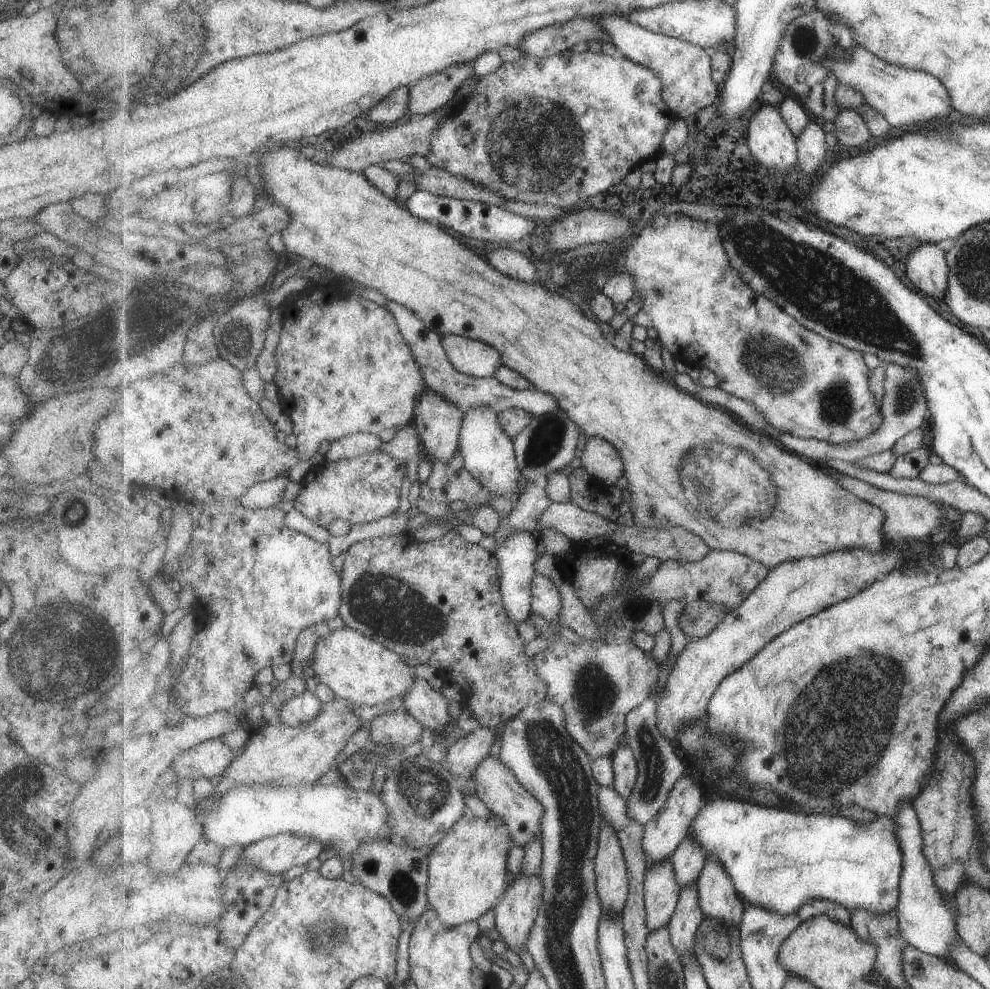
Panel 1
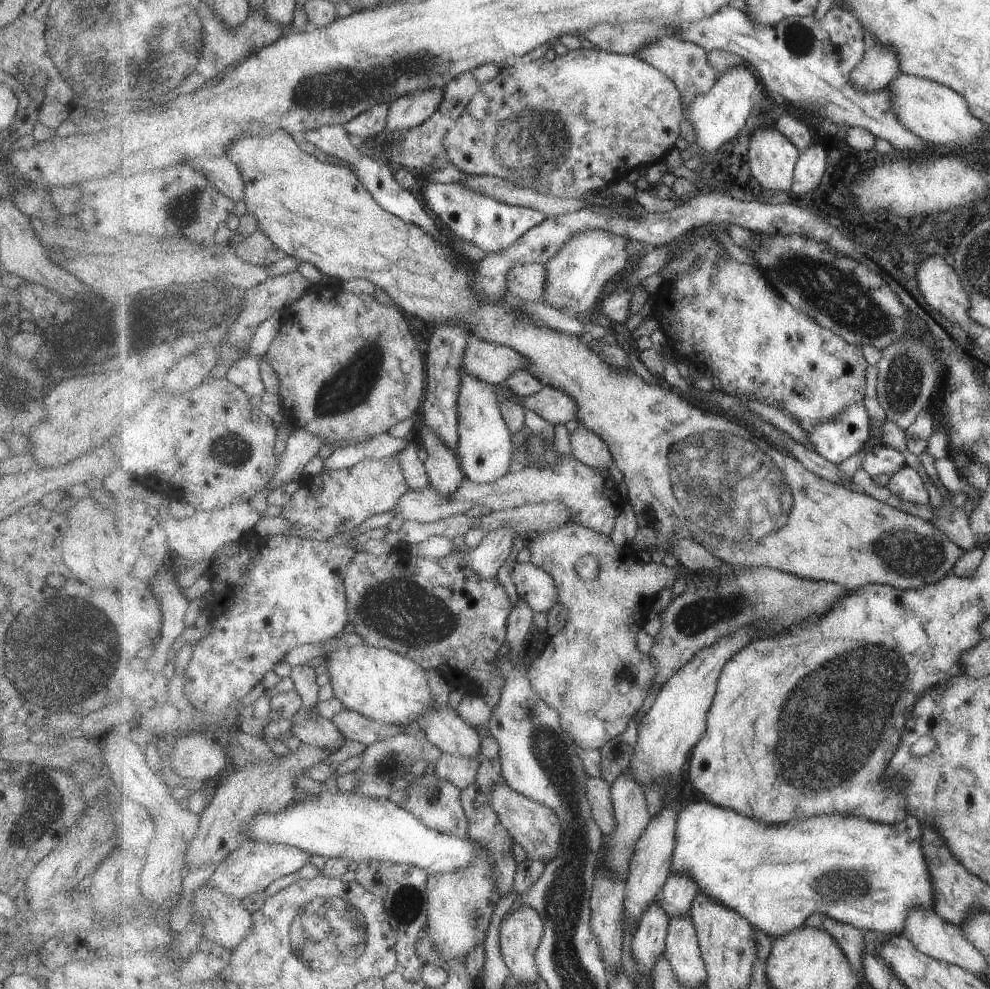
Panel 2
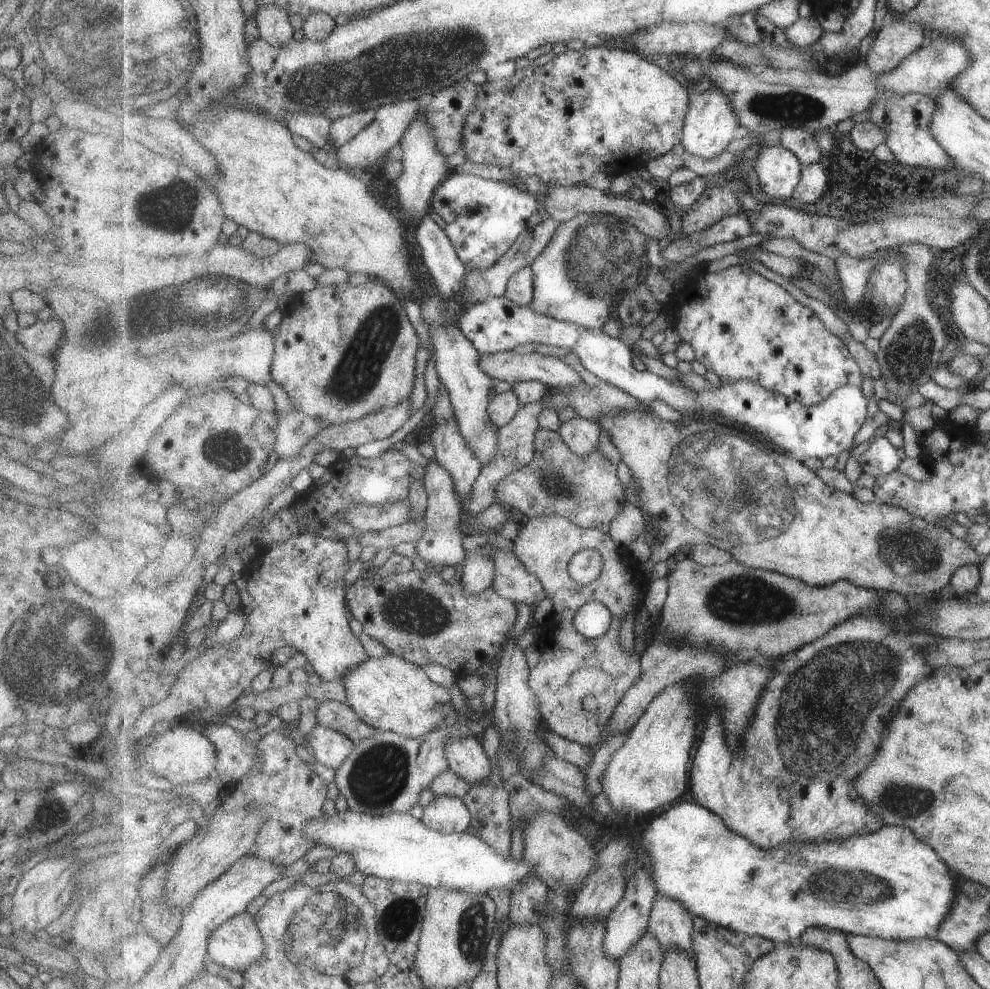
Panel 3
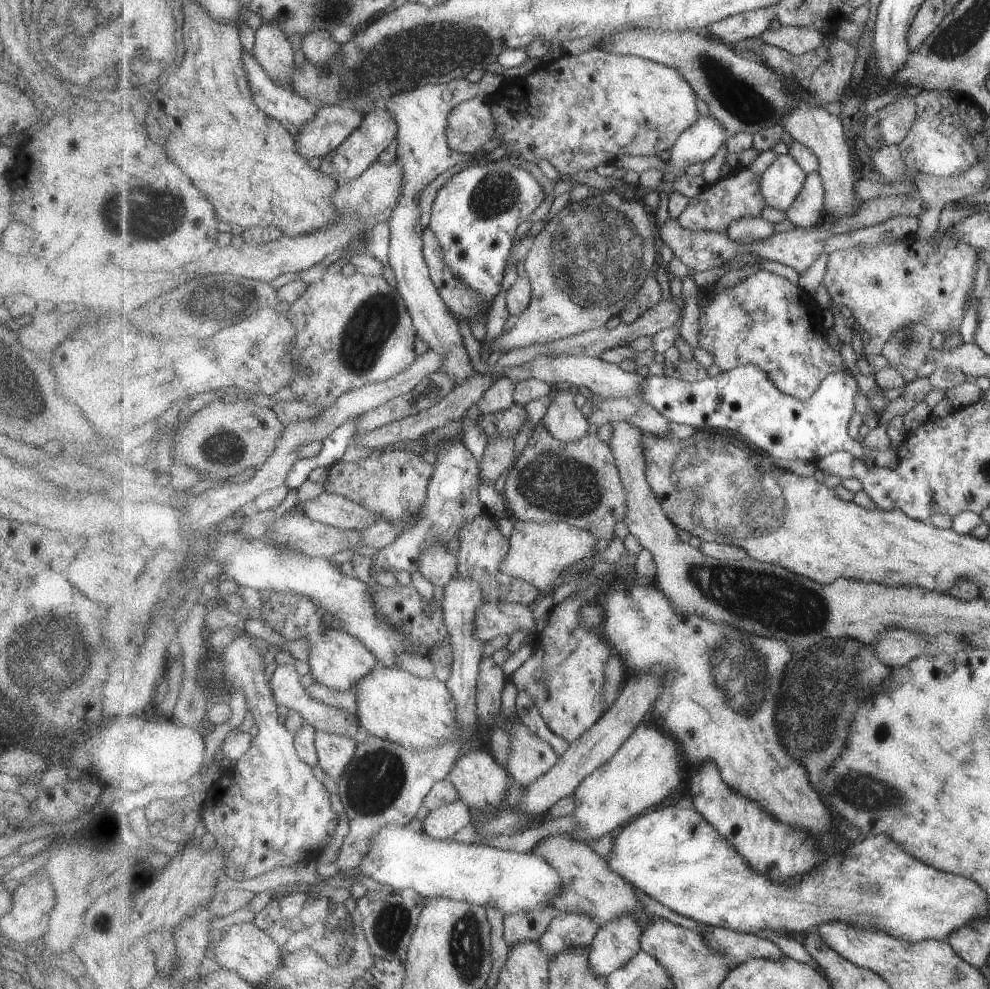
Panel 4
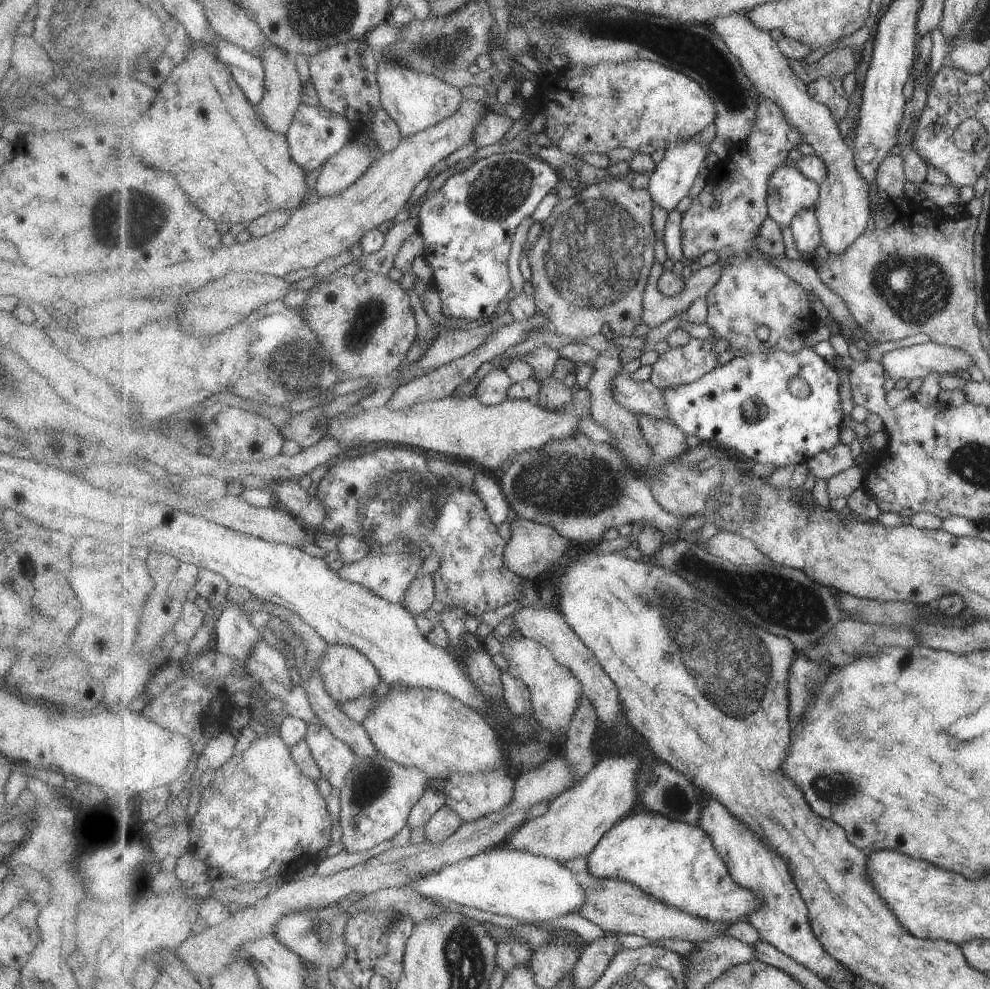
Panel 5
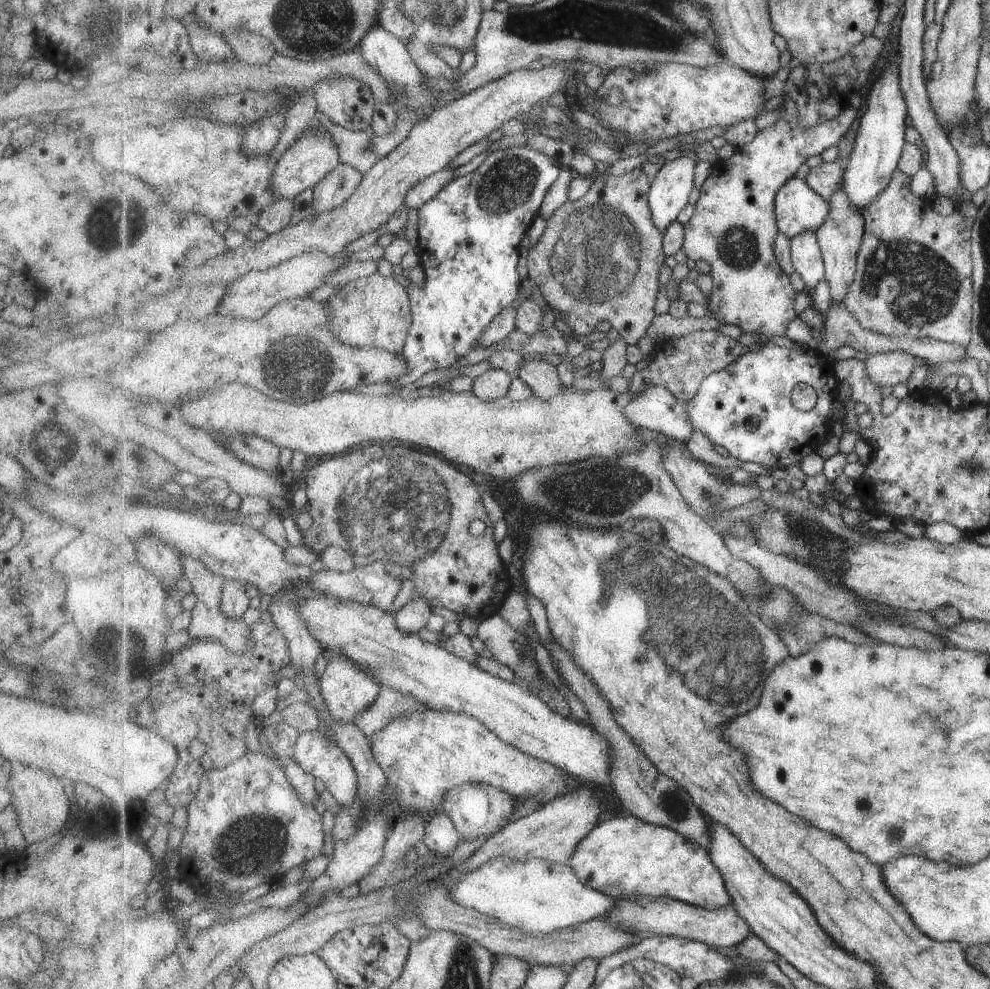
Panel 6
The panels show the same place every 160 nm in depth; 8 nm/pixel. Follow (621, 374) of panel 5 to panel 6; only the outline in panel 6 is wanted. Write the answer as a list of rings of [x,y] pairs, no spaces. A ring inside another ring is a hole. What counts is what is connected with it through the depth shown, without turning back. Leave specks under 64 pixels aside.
[[[664,386],[639,391],[625,413],[636,427],[655,430],[678,441],[687,442],[695,431],[686,405]]]

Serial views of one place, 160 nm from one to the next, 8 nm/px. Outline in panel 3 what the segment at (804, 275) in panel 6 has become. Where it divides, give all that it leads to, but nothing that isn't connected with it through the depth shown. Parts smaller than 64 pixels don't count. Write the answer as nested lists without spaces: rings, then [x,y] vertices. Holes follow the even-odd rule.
[[[817,161],[804,166],[801,180],[793,193],[793,197],[803,204],[813,204],[821,198],[827,188],[827,172]]]

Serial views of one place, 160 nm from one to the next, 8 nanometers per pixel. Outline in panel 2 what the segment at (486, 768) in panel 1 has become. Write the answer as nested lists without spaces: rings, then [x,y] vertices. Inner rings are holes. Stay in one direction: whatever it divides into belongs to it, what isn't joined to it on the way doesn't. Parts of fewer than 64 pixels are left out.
[[[497,783],[492,790],[492,797],[492,805],[497,811],[500,821],[512,833],[514,842],[524,847],[527,858],[531,860],[545,859],[546,862],[549,862],[558,853],[563,827],[560,816],[555,810],[549,805],[521,794],[509,783]]]

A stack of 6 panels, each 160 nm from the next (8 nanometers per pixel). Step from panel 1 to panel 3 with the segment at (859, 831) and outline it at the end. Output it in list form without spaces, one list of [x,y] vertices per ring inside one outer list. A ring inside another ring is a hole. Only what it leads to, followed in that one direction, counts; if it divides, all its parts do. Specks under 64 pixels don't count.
[[[682,802],[671,807],[664,814],[660,814],[649,822],[641,834],[642,845],[640,849],[652,860],[648,869],[656,882],[658,891],[663,896],[679,899],[693,914],[707,919],[709,922],[745,933],[748,935],[759,935],[767,937],[777,944],[799,941],[805,930],[811,927],[825,927],[831,930],[840,930],[854,935],[865,935],[866,937],[879,937],[892,940],[893,942],[904,942],[906,940],[933,937],[938,926],[953,905],[955,894],[955,879],[951,878],[951,872],[945,870],[944,862],[938,858],[935,850],[927,846],[911,828],[904,826],[885,825],[882,829],[871,831],[862,835],[853,835],[844,841],[823,841],[818,843],[806,843],[803,841],[789,841],[783,846],[774,849],[764,849],[754,845],[754,842],[731,827],[715,811],[697,802]]]

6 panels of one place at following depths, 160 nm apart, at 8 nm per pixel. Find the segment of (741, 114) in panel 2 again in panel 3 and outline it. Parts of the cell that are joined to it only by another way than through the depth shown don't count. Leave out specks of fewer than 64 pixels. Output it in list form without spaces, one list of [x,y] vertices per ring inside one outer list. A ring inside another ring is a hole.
[[[677,72],[676,77],[683,82],[690,92],[690,107],[687,111],[684,135],[681,144],[689,154],[697,155],[702,159],[711,159],[728,150],[734,138],[745,136],[751,132],[744,127],[735,112],[730,96],[719,87],[711,87],[706,91],[697,92],[691,86],[696,82],[683,72]]]

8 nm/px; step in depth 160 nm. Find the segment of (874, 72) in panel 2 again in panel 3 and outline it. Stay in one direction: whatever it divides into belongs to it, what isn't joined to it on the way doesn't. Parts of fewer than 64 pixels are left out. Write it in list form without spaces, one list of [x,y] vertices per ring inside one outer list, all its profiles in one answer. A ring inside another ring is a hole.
[[[897,19],[885,25],[875,35],[865,62],[871,70],[882,75],[895,70],[906,58],[921,48],[924,26]]]

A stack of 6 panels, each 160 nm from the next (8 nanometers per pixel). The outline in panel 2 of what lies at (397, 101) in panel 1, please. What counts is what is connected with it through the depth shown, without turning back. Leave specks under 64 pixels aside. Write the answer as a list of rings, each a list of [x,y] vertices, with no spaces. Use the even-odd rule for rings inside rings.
[[[378,102],[373,108],[346,122],[344,127],[350,134],[365,139],[381,132],[386,133],[390,108],[391,104]]]

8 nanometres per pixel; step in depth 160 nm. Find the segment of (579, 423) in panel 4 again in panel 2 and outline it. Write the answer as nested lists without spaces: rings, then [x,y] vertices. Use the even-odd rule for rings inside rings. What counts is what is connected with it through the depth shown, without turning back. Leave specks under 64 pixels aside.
[[[583,424],[571,435],[571,450],[575,458],[584,465],[605,470],[611,466],[614,456],[610,446],[596,433]]]

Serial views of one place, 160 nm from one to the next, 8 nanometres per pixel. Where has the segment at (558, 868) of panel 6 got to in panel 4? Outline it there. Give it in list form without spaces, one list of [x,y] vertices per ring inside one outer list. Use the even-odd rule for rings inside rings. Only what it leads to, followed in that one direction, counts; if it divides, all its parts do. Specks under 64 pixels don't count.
[[[387,825],[372,840],[369,852],[359,864],[360,872],[397,889],[415,889],[425,899],[450,898],[478,905],[495,905],[506,914],[542,909],[562,889],[560,872],[533,851],[501,850],[478,843],[436,839],[409,825]]]

